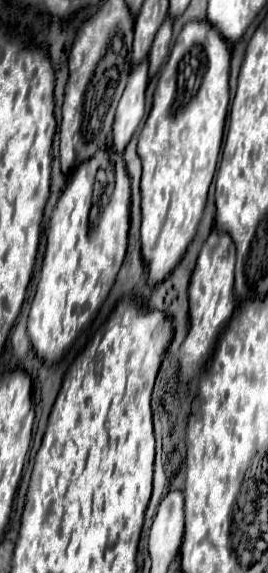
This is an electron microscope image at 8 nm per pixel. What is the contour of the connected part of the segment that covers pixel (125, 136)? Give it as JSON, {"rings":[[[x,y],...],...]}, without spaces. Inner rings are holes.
{"rings":[[[147,61],[137,65],[127,81],[123,97],[117,107],[115,123],[113,123],[113,149],[115,153],[123,153],[125,145],[131,141],[137,125],[145,115],[145,89],[149,83]]]}

